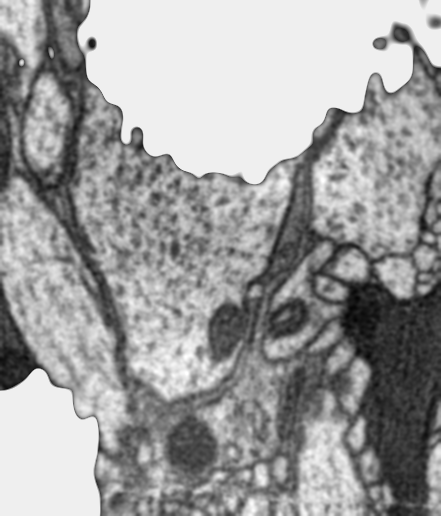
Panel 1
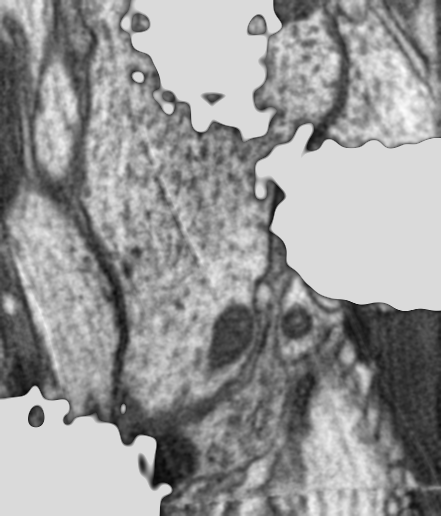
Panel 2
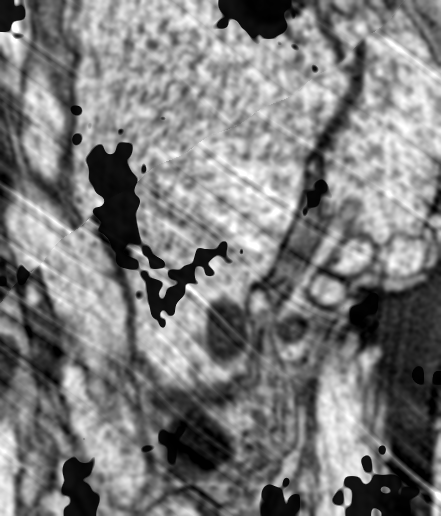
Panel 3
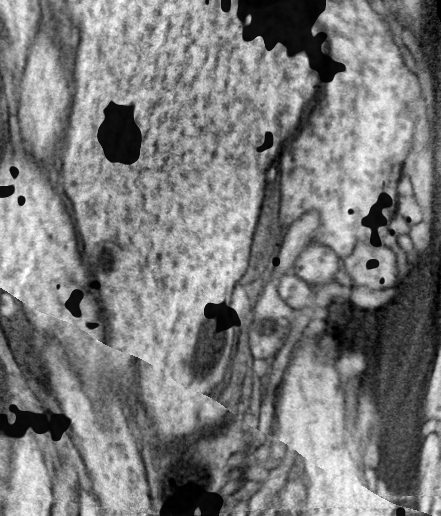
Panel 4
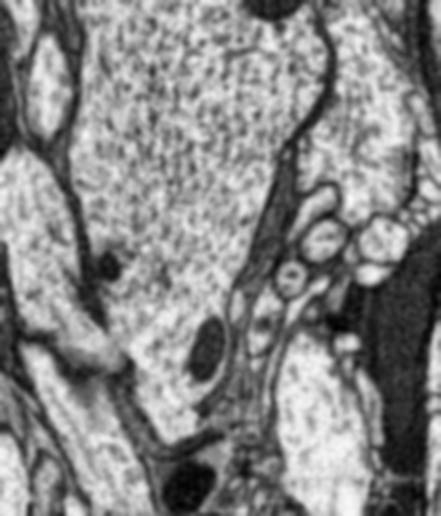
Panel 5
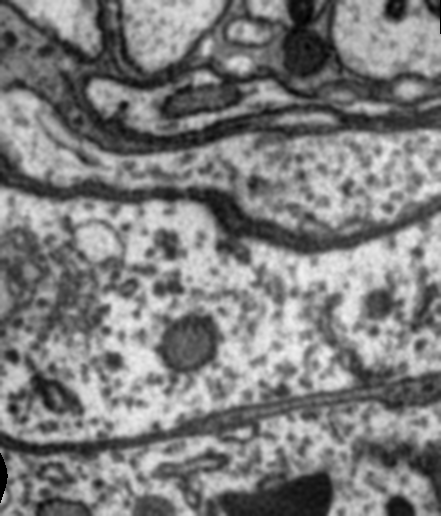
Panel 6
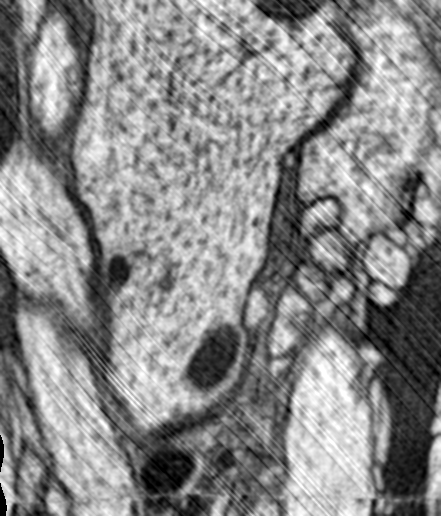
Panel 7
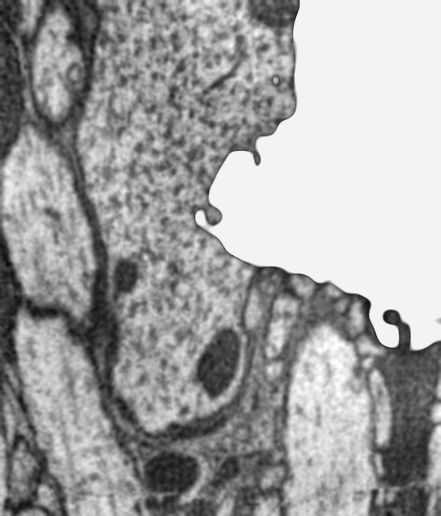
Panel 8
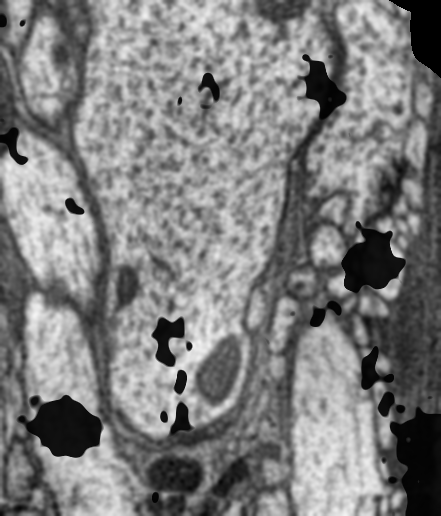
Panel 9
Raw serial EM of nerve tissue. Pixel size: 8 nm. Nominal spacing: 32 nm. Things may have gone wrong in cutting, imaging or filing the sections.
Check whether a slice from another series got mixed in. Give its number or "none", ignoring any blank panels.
6

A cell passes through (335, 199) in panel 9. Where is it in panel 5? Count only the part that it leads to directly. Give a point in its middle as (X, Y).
(323, 201)

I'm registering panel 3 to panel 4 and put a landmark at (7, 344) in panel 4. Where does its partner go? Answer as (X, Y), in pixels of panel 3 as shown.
(27, 329)

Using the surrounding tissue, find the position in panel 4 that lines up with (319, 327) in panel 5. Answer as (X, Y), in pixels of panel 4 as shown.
(328, 338)

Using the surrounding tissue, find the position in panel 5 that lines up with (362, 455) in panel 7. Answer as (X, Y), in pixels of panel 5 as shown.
(358, 436)

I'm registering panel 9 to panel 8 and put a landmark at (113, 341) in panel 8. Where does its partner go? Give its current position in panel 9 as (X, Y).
(114, 350)

